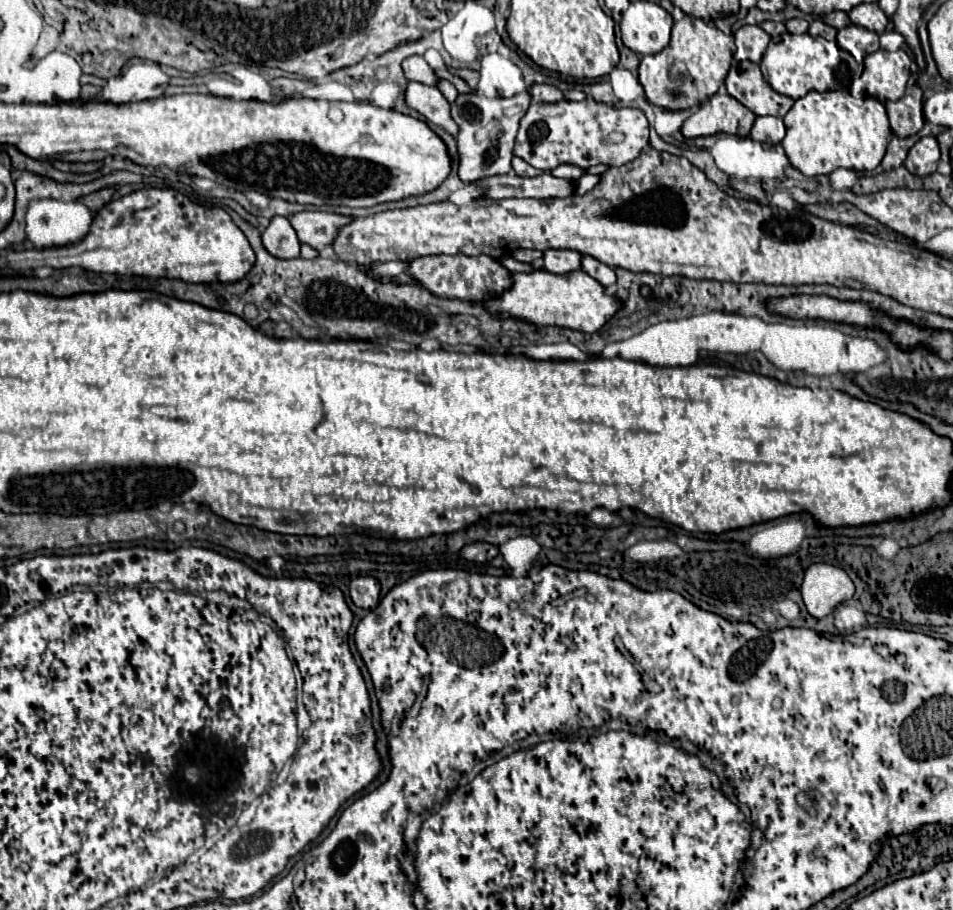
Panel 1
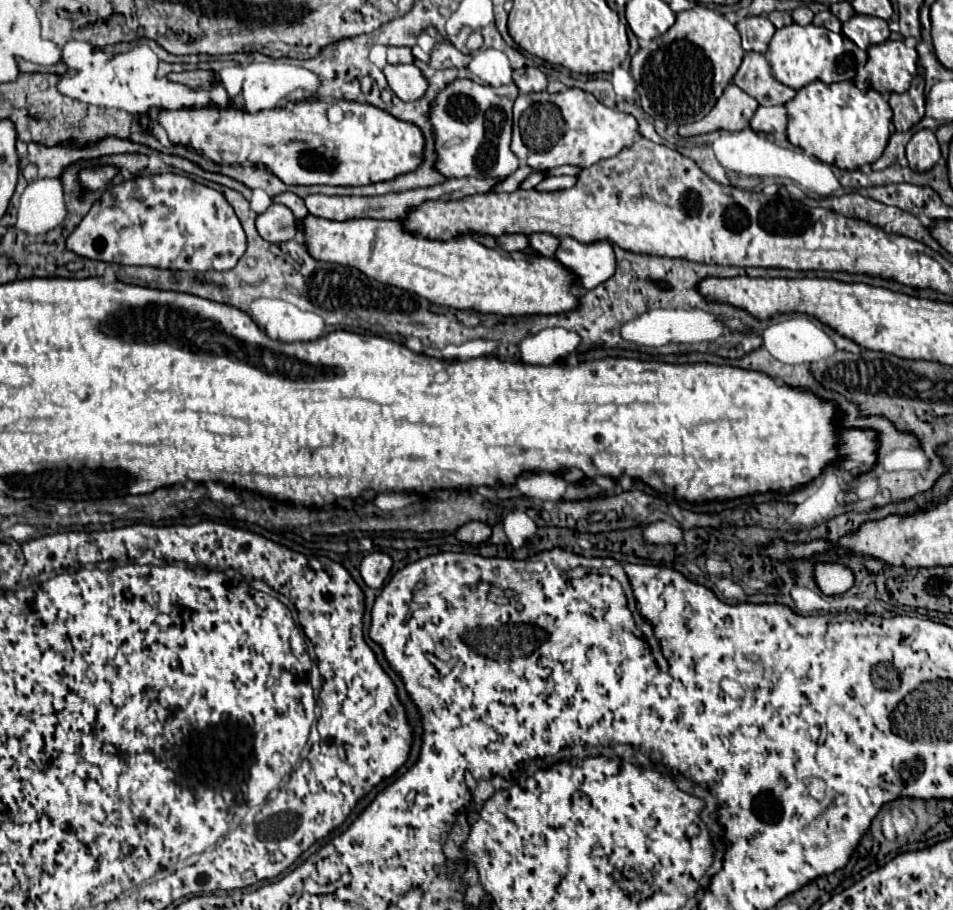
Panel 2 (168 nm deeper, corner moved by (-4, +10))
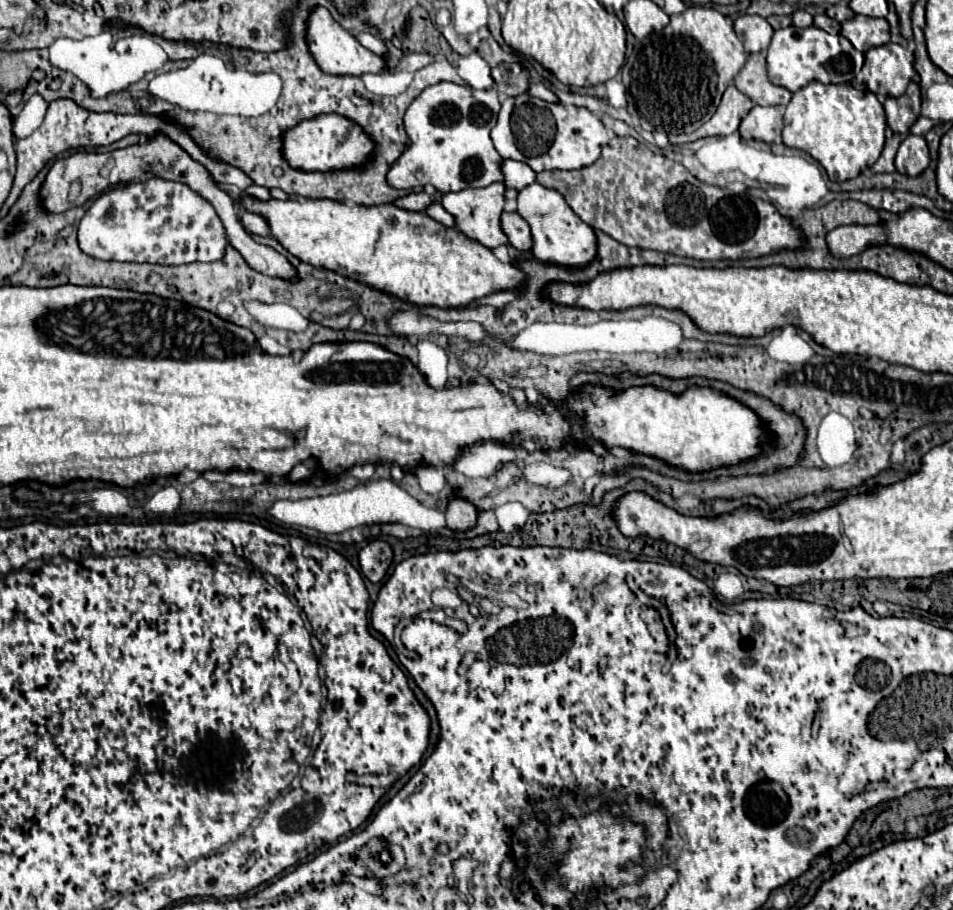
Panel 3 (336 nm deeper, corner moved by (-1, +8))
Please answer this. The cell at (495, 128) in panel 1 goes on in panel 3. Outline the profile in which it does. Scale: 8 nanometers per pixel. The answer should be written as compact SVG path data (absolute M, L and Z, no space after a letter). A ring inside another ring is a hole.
M442 81L424 89L410 105L404 117L406 133L410 133L410 149L394 163L388 173L390 185L396 189L414 189L432 185L436 191L450 193L468 187L486 187L504 181L502 157L492 145L490 131L498 121L500 93L496 89L476 91L468 85Z

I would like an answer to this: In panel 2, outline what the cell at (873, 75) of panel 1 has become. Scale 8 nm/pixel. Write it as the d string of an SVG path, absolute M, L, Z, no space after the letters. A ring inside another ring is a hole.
M887 40L869 47L869 59L864 69L858 69L851 81L861 91L867 91L869 82L881 95L905 93L911 85L912 73L917 71L918 53L906 46L903 40Z

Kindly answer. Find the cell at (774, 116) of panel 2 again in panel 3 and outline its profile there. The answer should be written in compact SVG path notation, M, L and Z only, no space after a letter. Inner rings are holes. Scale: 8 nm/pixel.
M752 107L740 123L742 139L760 139L766 143L780 143L782 133L782 107Z

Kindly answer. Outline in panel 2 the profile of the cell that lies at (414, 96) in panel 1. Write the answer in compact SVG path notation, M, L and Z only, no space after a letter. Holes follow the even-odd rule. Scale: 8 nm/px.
M387 63L383 67L383 75L387 77L389 87L403 101L417 101L427 91L427 79L413 63L401 63L401 65Z

